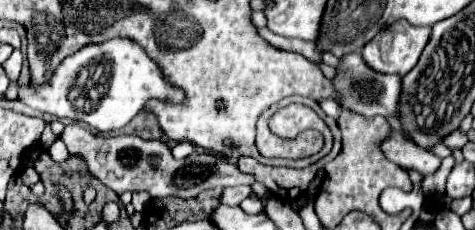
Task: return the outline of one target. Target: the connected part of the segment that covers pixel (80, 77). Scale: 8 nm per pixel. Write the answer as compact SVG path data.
M111 39L99 45L87 45L83 49L79 49L77 53L69 55L53 73L53 77L49 79L49 83L41 85L39 89L33 85L27 87L19 87L19 99L43 113L49 113L57 119L73 119L73 121L83 121L89 127L97 129L99 133L111 133L117 131L121 127L125 127L141 109L143 103L147 103L151 97L157 97L165 103L183 103L185 95L179 87L173 87L165 81L165 77L161 75L161 69L147 57L145 49L139 47L137 43L129 41L129 39Z

